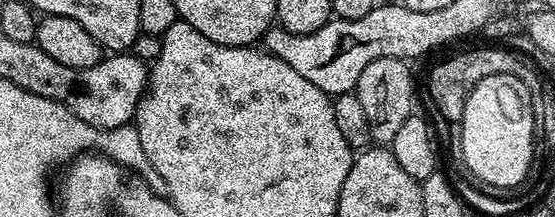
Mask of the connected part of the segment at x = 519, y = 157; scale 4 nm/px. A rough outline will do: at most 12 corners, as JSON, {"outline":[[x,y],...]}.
{"outline":[[478,79],[459,123],[465,164],[516,186],[534,155],[528,89]]}

